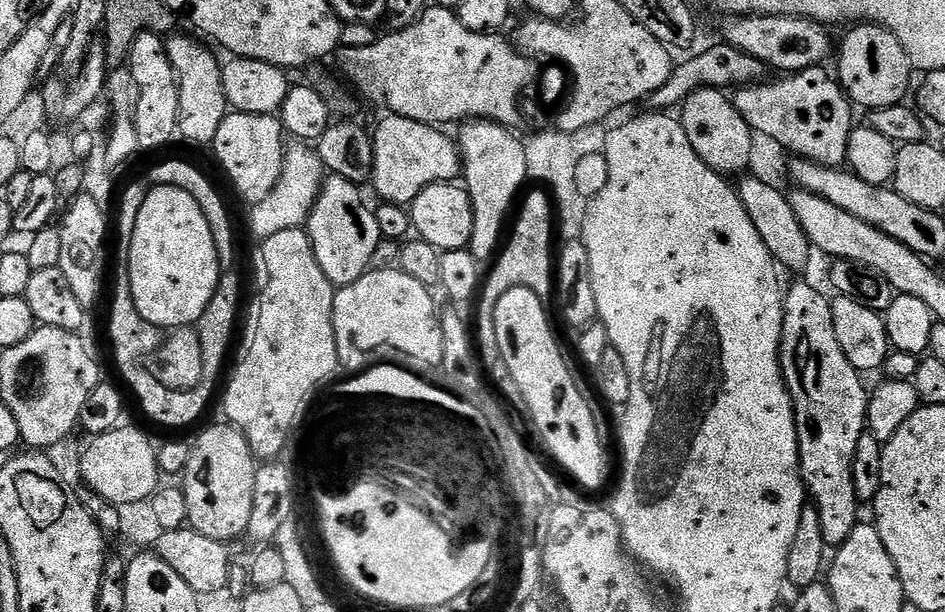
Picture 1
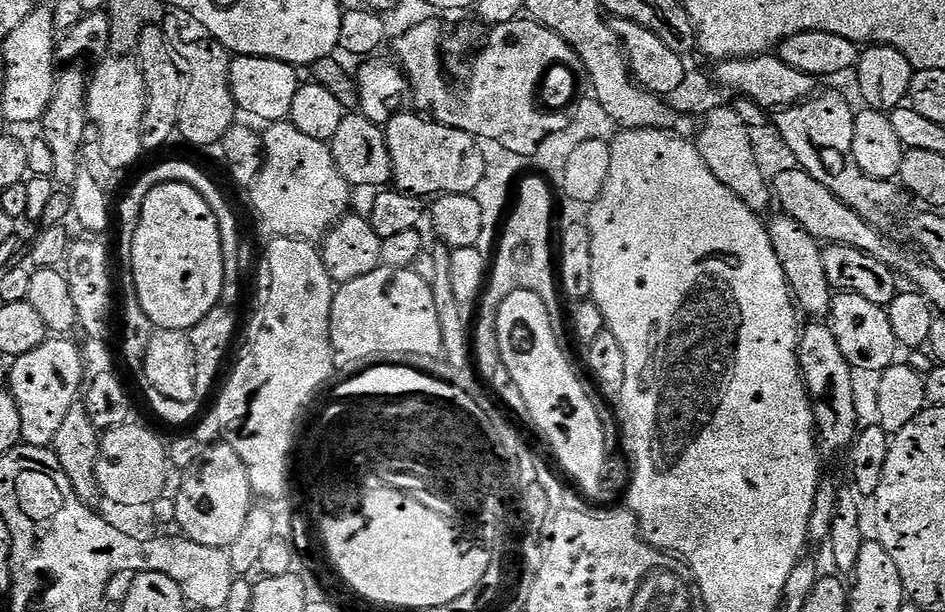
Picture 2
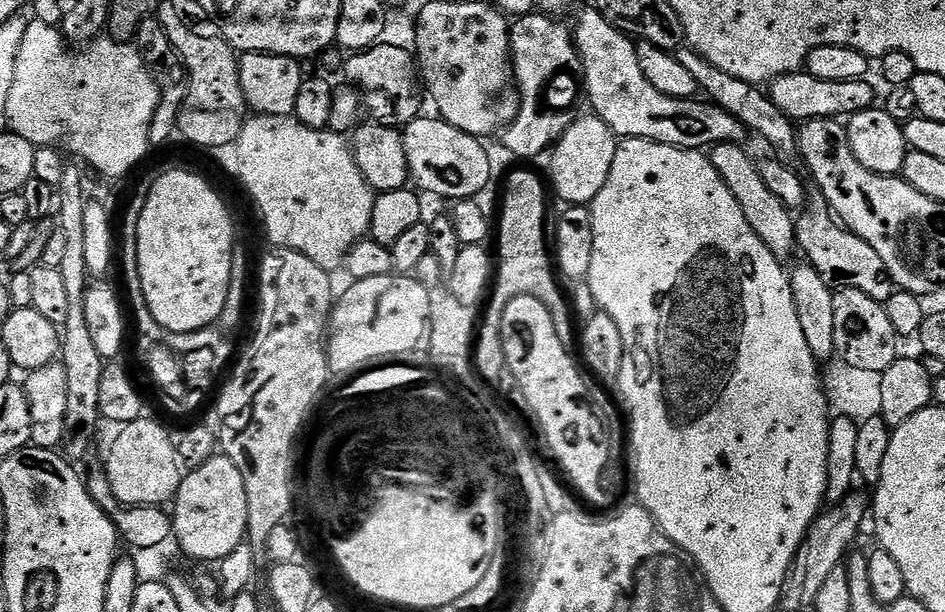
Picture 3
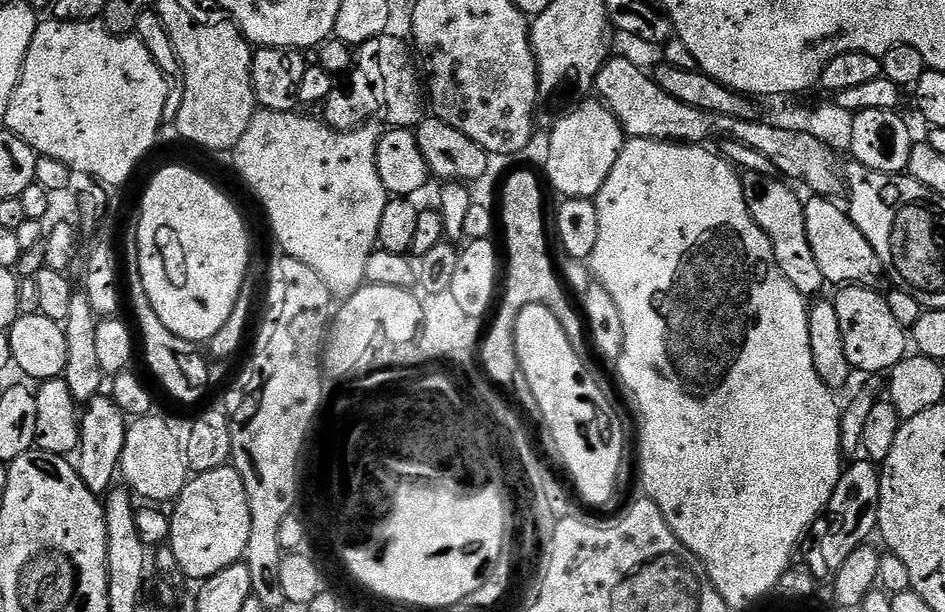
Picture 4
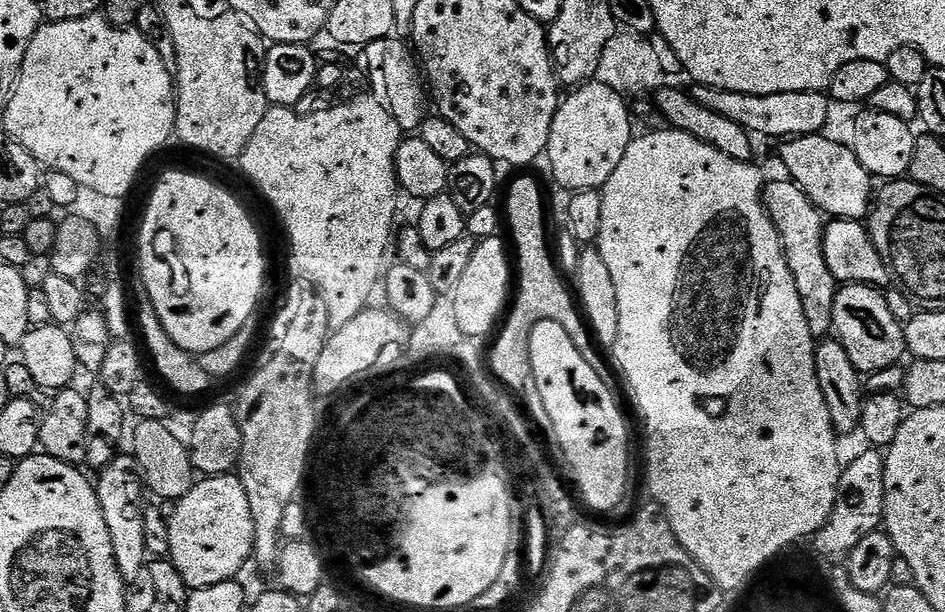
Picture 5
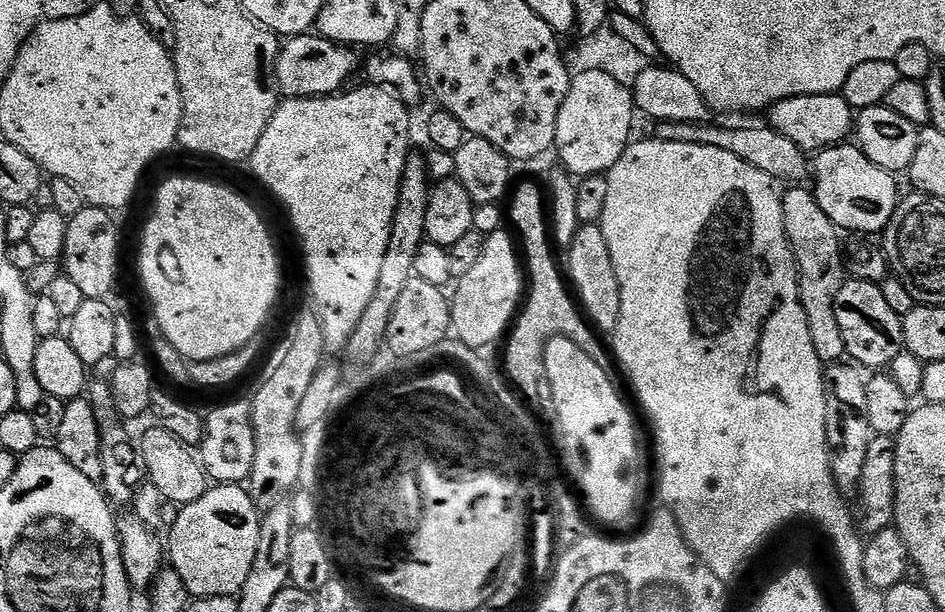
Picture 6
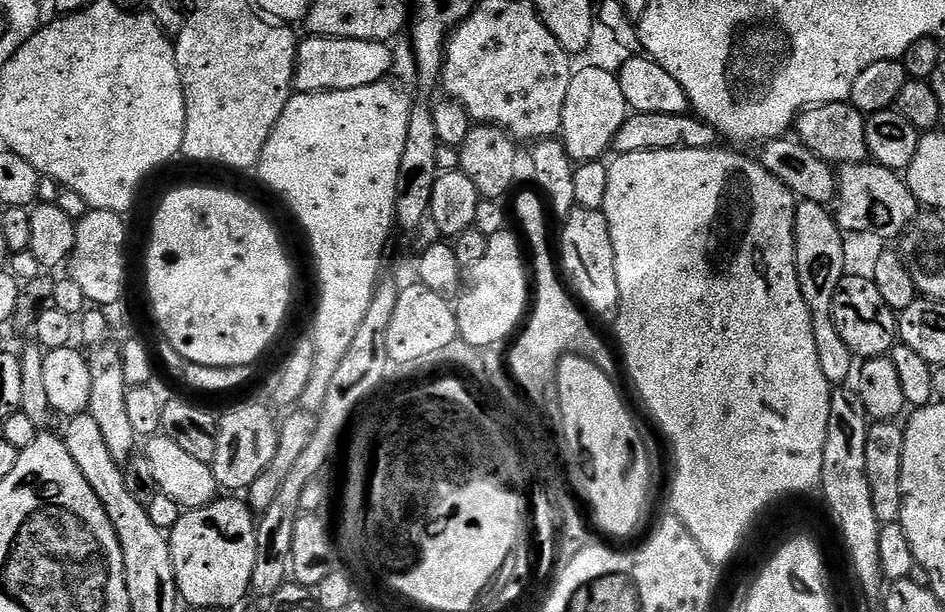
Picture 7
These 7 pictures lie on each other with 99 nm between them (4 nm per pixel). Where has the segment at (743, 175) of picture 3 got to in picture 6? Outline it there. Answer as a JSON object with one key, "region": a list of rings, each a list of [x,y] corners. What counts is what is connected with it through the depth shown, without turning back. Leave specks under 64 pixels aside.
{"region":[[[792,186],[784,193],[784,221],[788,244],[800,274],[800,301],[806,310],[806,322],[810,326],[810,342],[814,342],[814,354],[818,354],[821,364],[839,364],[846,356],[846,342],[842,339],[842,329],[838,327],[838,317],[834,315],[834,302],[838,290],[846,282],[844,276],[844,256],[840,253],[841,229],[818,206],[816,193],[808,186]]]}

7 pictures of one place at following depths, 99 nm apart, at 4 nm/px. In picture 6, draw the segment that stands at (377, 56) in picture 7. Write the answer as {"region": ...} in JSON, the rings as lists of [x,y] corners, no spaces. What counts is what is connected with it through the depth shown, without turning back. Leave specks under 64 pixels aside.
{"region":[[[319,34],[285,39],[276,60],[276,87],[288,98],[331,96],[339,93],[347,85],[344,83],[356,72],[355,54],[357,55],[351,47],[336,44]]]}

